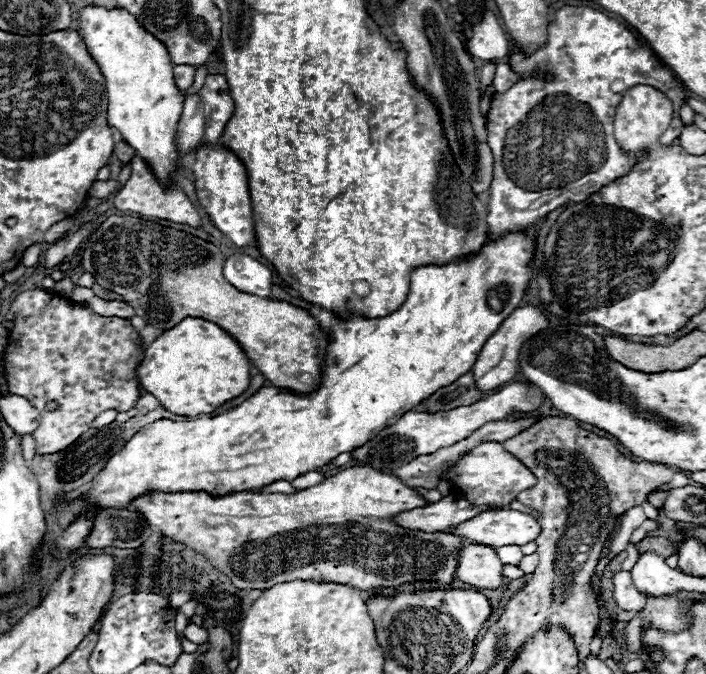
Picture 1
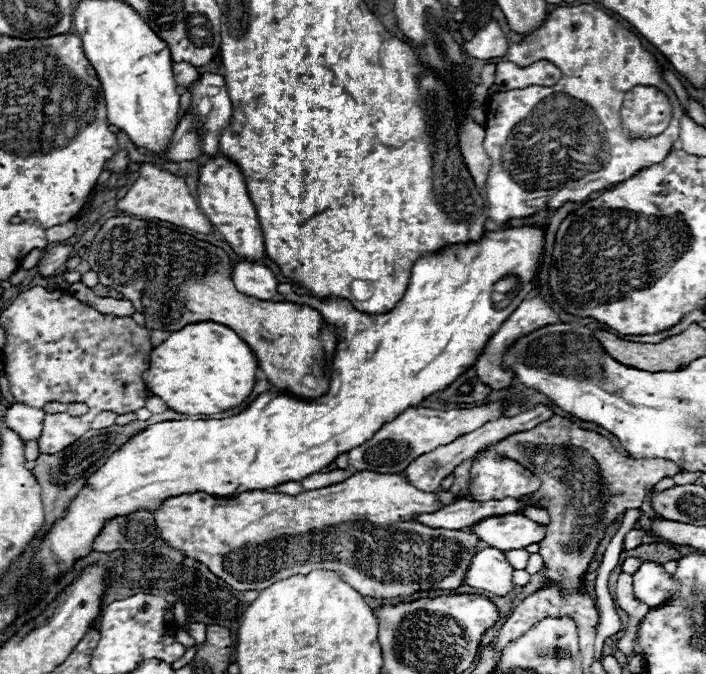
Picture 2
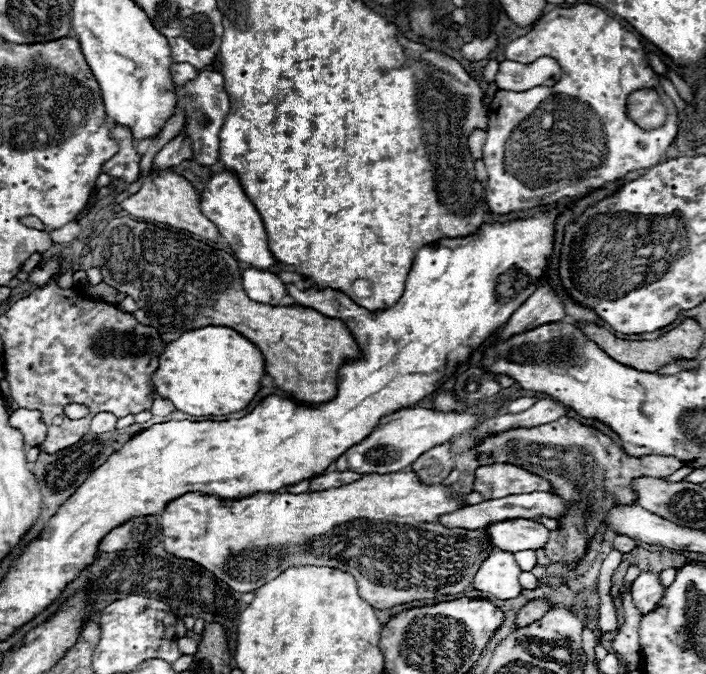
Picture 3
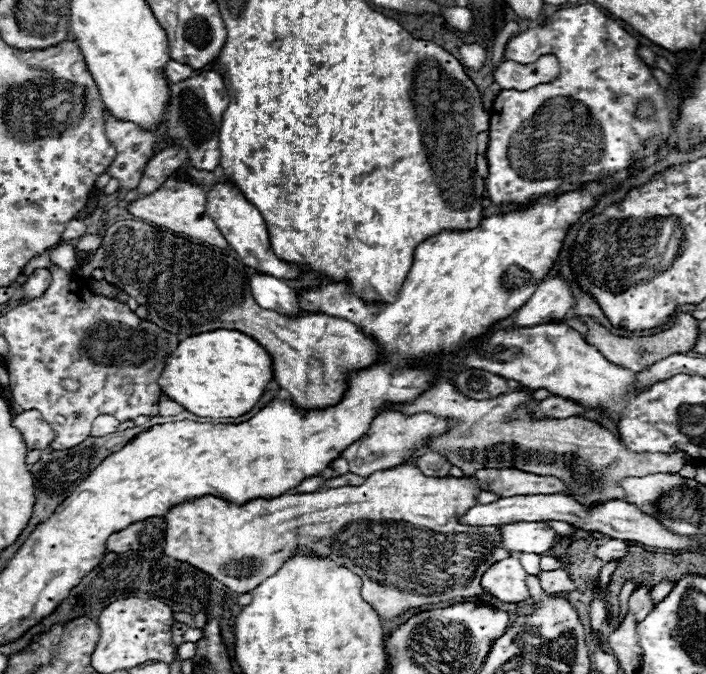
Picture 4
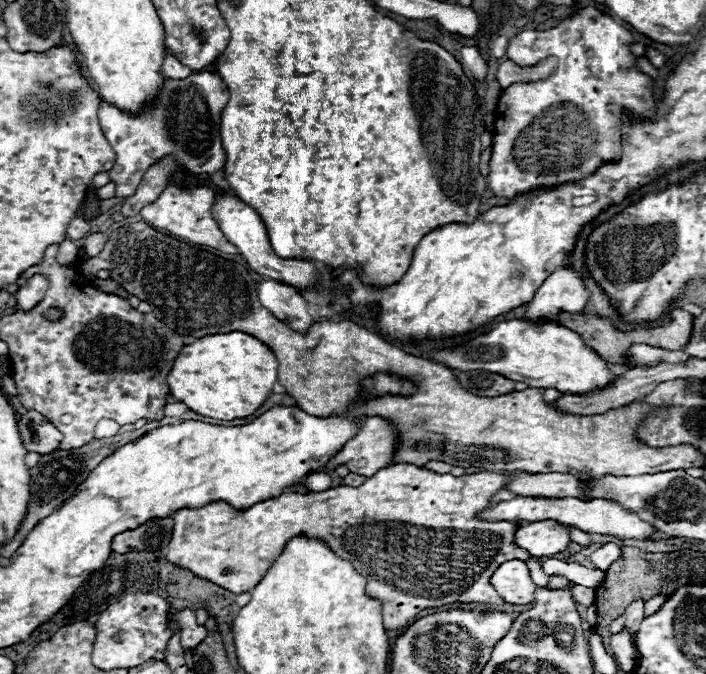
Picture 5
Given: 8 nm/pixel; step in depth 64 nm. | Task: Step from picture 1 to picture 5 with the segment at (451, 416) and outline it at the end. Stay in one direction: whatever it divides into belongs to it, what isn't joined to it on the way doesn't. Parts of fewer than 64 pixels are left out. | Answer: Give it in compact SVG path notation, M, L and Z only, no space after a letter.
M362 418L358 422L358 434L350 438L322 468L322 472L336 470L344 464L350 472L372 476L380 468L388 466L396 448L396 436L390 422L382 418Z

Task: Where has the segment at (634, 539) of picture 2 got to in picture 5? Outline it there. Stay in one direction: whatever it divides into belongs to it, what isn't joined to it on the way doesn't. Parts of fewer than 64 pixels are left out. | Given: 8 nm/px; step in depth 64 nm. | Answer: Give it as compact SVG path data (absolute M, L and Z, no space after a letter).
M606 544L606 546L598 548L598 550L590 556L590 562L592 562L598 570L606 572L608 566L610 566L614 560L618 560L618 558L620 558L620 548L618 548L616 544Z

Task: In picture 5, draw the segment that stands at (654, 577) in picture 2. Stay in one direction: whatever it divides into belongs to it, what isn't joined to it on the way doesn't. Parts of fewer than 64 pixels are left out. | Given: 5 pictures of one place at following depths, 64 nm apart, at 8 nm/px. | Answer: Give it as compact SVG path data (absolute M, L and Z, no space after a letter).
M634 602L626 608L626 624L624 628L628 630L632 642L636 644L636 634L638 634L638 624L644 620L644 602Z

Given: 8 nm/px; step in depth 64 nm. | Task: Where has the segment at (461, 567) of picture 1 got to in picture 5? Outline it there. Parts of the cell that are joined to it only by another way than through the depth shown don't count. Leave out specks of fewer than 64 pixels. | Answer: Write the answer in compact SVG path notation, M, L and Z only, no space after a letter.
M522 560L504 562L492 576L492 586L508 604L528 604L534 602L534 582L530 570Z

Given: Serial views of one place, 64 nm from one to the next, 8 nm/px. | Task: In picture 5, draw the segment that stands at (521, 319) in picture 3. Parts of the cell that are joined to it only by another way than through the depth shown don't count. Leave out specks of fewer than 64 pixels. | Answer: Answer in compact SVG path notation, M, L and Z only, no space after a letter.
M562 268L550 274L538 288L534 298L528 302L526 318L544 320L558 312L582 312L588 300L590 292L586 288L584 276L572 268Z

